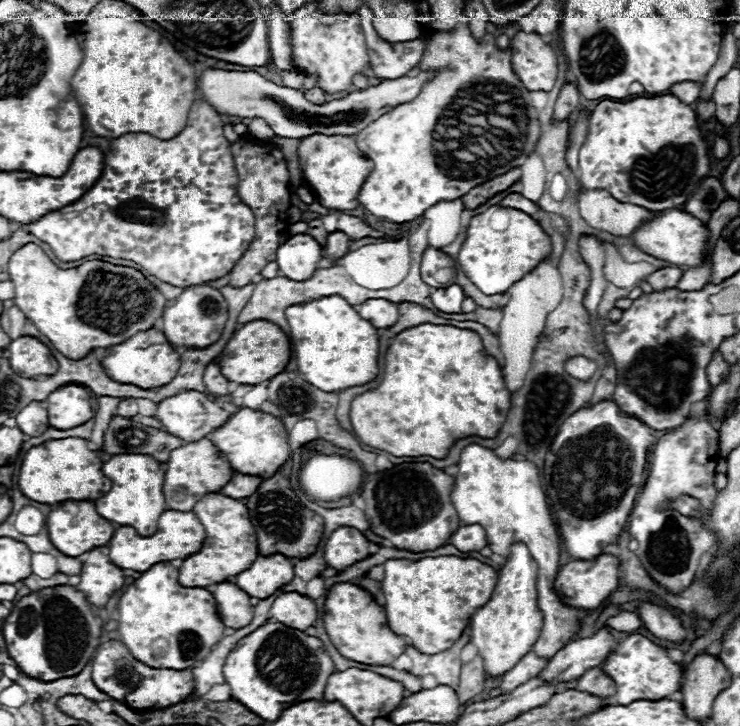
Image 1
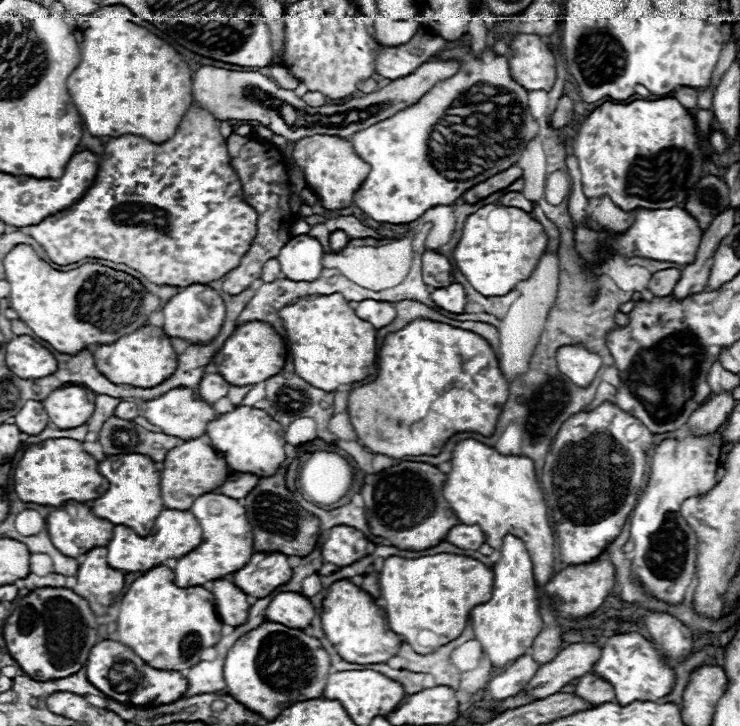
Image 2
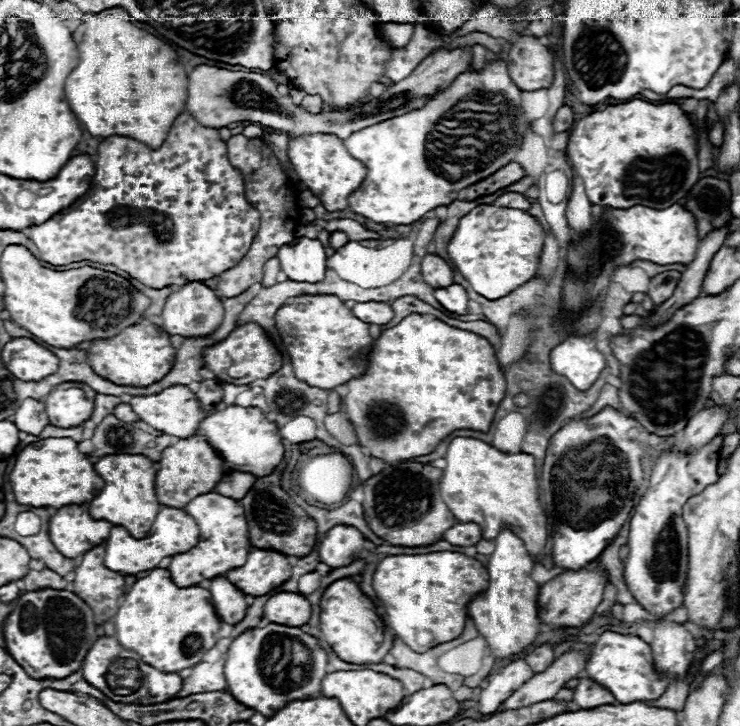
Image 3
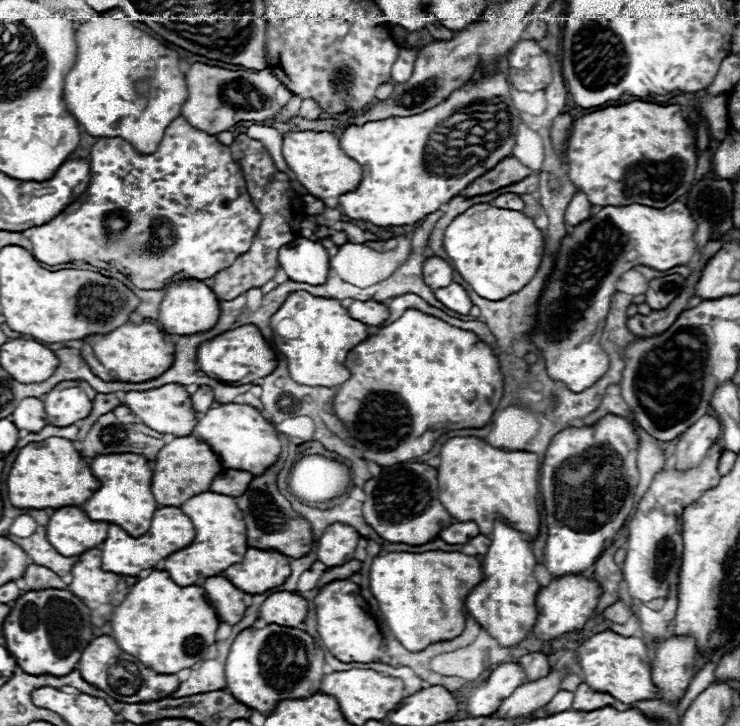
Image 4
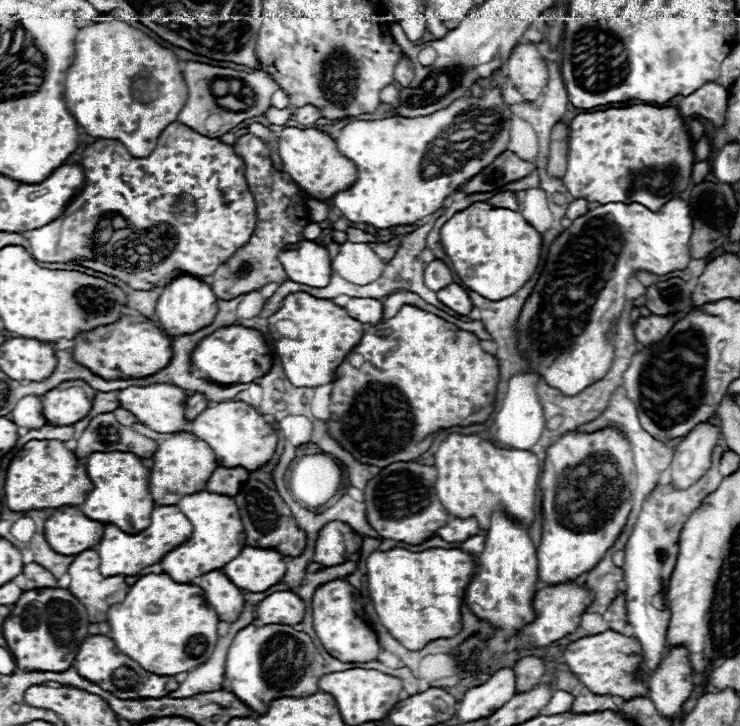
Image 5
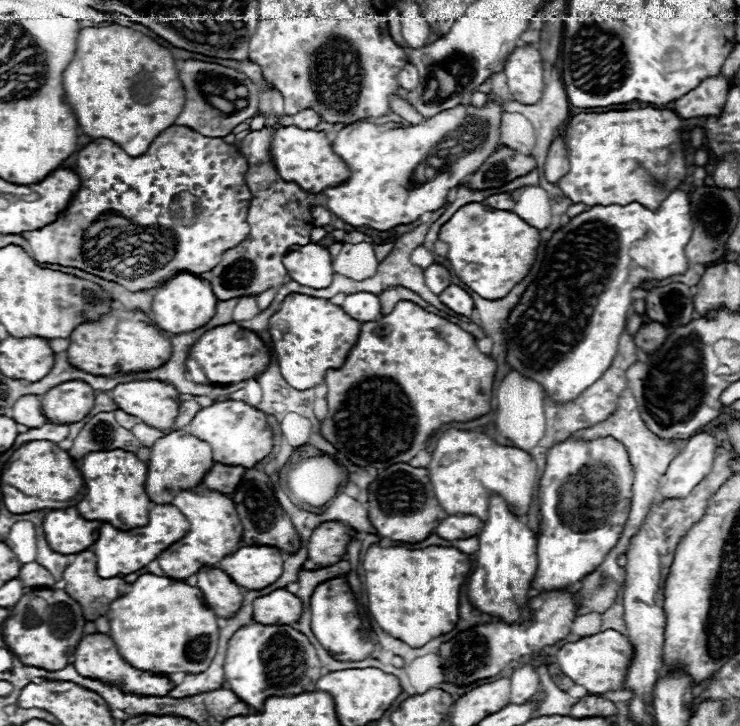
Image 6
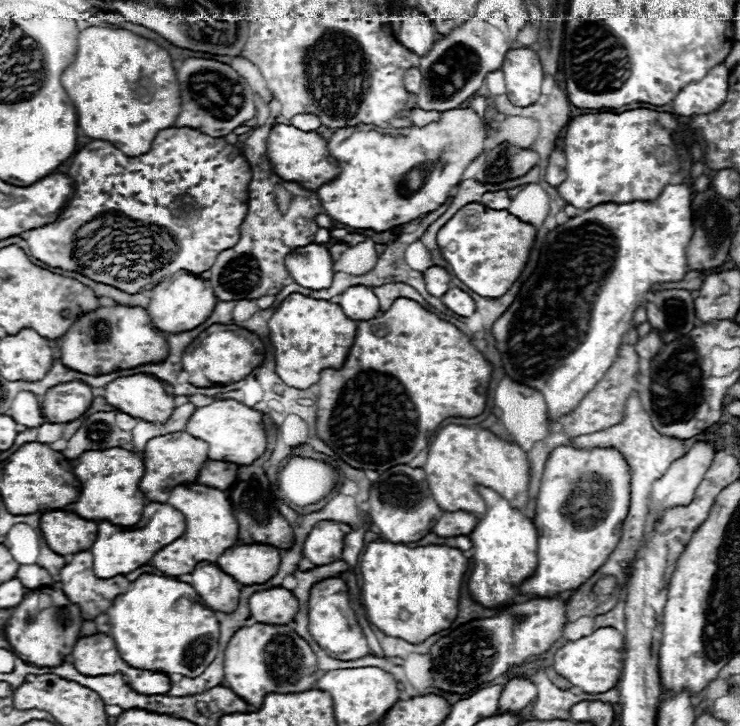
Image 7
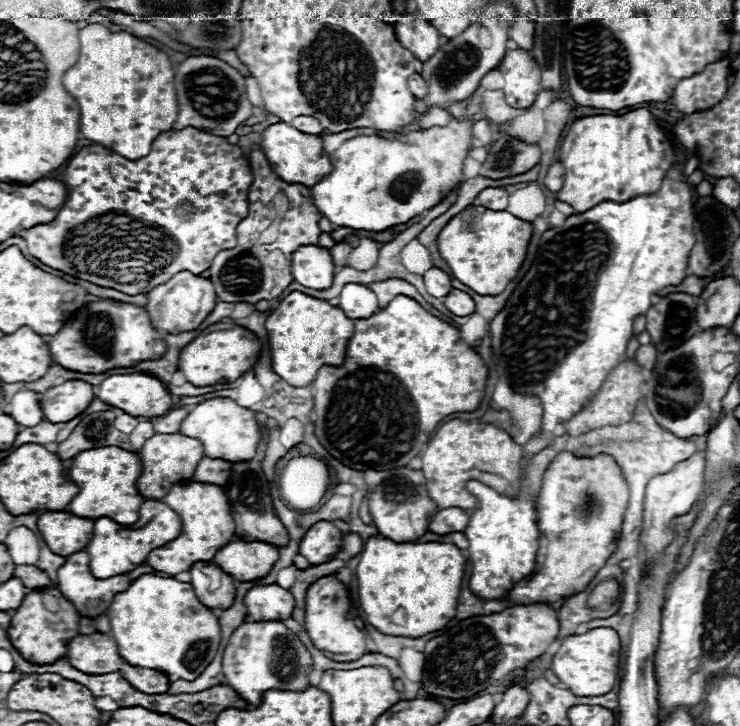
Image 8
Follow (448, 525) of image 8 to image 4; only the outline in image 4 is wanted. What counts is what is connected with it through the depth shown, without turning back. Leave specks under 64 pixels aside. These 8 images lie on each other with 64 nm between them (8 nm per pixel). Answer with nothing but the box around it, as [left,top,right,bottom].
[440,522,480,544]

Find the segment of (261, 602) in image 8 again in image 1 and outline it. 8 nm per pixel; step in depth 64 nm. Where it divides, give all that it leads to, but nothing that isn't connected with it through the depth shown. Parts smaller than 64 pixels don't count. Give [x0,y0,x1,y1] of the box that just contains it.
[270,592,318,630]

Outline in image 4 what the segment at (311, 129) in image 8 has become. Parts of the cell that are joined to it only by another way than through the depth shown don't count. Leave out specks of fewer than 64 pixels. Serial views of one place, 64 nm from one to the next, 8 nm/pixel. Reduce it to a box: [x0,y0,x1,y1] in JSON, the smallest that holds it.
[298,100,322,120]

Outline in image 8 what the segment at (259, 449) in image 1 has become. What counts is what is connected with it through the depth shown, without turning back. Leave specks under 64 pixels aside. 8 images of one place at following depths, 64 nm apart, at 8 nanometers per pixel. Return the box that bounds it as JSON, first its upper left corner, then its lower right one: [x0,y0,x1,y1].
[178,398,260,462]

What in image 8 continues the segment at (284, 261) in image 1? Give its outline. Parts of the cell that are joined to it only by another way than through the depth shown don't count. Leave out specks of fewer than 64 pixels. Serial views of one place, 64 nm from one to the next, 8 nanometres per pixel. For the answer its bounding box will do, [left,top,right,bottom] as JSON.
[292,246,336,290]

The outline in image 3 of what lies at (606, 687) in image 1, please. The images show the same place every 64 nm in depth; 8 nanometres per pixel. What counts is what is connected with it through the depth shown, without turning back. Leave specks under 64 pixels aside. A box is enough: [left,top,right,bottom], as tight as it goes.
[574,678,618,710]

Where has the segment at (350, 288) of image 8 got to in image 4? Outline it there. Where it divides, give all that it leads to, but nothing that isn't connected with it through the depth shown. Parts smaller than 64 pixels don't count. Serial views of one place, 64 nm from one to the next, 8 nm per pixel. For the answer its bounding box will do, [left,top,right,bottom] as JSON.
[348,300,388,326]

